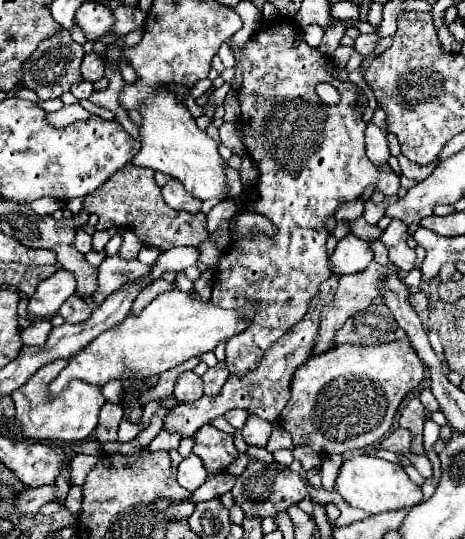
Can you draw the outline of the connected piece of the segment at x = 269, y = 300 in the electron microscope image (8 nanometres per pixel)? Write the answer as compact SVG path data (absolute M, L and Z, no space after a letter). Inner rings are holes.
M282 17L272 23L278 25L266 25L250 41L246 41L242 49L234 49L234 55L242 69L242 85L238 89L238 123L244 135L242 141L246 145L246 151L260 169L260 177L256 183L258 201L248 205L246 211L268 217L270 223L278 229L278 233L272 237L264 233L248 233L246 237L236 237L232 231L232 247L222 253L218 261L212 303L232 309L244 307L248 301L258 301L258 311L250 327L226 343L226 367L230 373L238 375L244 375L258 367L264 351L284 333L288 333L290 327L298 323L298 319L306 315L310 299L318 293L318 285L332 275L326 253L328 229L324 227L324 221L334 215L336 207L340 203L358 199L368 185L374 185L374 191L382 191L384 195L398 195L400 189L400 177L392 171L388 163L374 165L366 157L366 123L362 121L362 113L358 113L358 87L350 81L334 77L328 71L328 57L324 57L316 47L310 47L304 41L294 19ZM318 83L330 83L338 89L338 105L326 105L320 101L320 97L316 95Z

